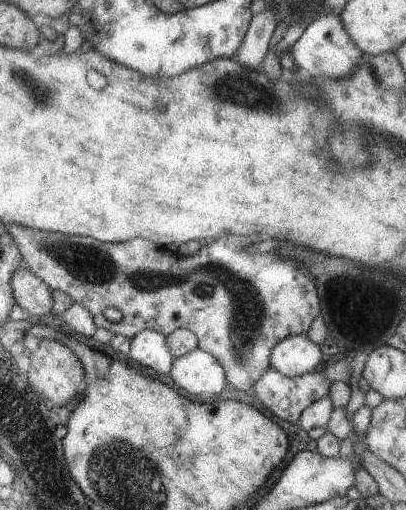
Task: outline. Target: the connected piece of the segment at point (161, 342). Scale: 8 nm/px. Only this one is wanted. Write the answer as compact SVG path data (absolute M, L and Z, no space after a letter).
M148 328L139 331L129 340L128 358L162 375L169 372L173 360L165 336Z

